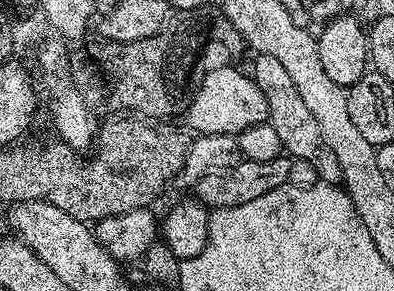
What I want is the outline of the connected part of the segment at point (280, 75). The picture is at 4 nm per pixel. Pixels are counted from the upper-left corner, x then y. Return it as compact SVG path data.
M257 54L253 59L252 77L256 86L264 92L264 97L267 98L268 123L276 130L283 149L295 157L298 155L300 159L307 160L314 167L315 174L322 179L319 181L323 185L341 185L342 167L340 162L336 162L336 154L332 154L332 150L324 142L324 138L320 134L320 126L316 126L316 118L312 118L312 110L308 110L304 98L300 98L300 90L296 90L296 85L293 84L288 70L284 70L284 65L277 58L271 58L268 54Z

